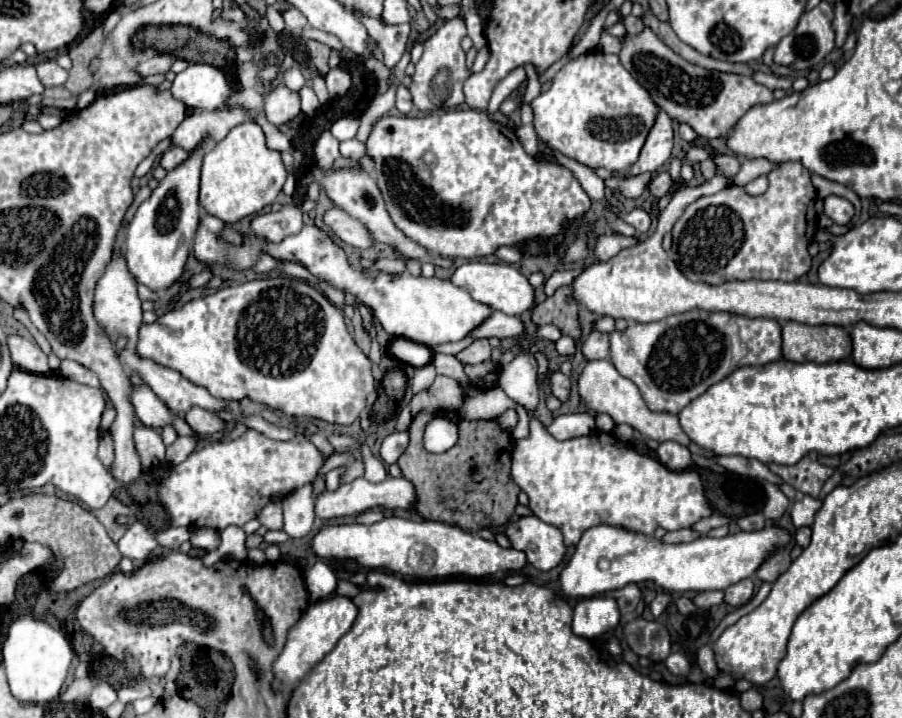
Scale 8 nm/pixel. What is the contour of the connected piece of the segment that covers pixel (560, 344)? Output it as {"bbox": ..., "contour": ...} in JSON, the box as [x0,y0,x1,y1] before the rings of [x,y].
{"bbox":[555,336,576,356],"contour":[[[562,336],[557,340],[555,348],[561,356],[572,356],[576,352],[575,342],[568,336]]]}

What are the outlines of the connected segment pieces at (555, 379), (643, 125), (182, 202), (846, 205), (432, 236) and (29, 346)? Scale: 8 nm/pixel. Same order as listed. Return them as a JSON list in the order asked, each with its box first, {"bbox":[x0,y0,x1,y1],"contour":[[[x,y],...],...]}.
[{"bbox":[551,371,571,401],"contour":[[[553,371],[551,373],[551,393],[559,401],[567,401],[569,387],[571,387],[571,381],[569,381],[569,377],[565,373],[561,373],[561,371]]]},{"bbox":[531,51,661,171],"contour":[[[599,51],[583,53],[565,63],[551,87],[533,99],[531,107],[541,141],[591,169],[605,167],[609,171],[625,171],[637,161],[657,111],[661,111],[649,91],[621,67],[617,55]]]},{"bbox":[125,149,203,291],"contour":[[[197,149],[177,169],[169,171],[159,187],[145,199],[135,217],[129,223],[125,239],[125,259],[129,273],[139,285],[147,285],[153,291],[171,287],[183,273],[189,243],[193,243],[193,231],[199,223],[199,171],[201,171],[203,149]]]},{"bbox":[823,195,855,225],"contour":[[[829,195],[829,197],[825,197],[823,203],[825,203],[825,205],[823,205],[825,215],[831,217],[833,223],[839,223],[839,225],[849,223],[851,217],[853,217],[853,213],[855,213],[855,211],[853,211],[853,205],[851,205],[847,199],[837,197],[837,195]]]},{"bbox":[367,109,591,259],"contour":[[[449,109],[441,115],[425,115],[425,117],[383,117],[381,121],[375,123],[369,139],[367,139],[367,153],[371,155],[371,159],[375,161],[375,173],[377,173],[377,185],[383,193],[389,217],[393,219],[395,227],[401,229],[409,239],[413,239],[415,243],[421,243],[421,247],[429,249],[435,255],[443,255],[443,257],[463,257],[463,259],[475,259],[475,257],[489,257],[495,255],[495,251],[499,247],[505,245],[519,245],[523,247],[527,239],[549,239],[555,235],[565,233],[565,229],[581,219],[589,209],[591,209],[591,197],[587,195],[587,191],[581,187],[581,183],[575,179],[575,175],[555,163],[555,161],[547,161],[547,159],[535,159],[533,155],[525,153],[523,145],[519,143],[513,127],[501,125],[501,123],[493,123],[487,117],[487,111],[477,111],[477,109]]]},{"bbox":[7,335,51,375],"contour":[[[9,335],[7,345],[11,351],[11,359],[17,367],[31,371],[31,373],[39,373],[39,375],[45,375],[51,371],[47,367],[47,355],[33,341],[19,337],[19,335]]]}]

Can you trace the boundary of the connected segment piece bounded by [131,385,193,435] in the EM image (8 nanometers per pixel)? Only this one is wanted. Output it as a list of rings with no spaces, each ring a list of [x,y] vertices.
[[[133,385],[131,405],[133,405],[133,409],[135,409],[135,415],[137,415],[137,417],[141,419],[141,423],[147,425],[147,427],[155,427],[155,429],[157,429],[157,427],[163,427],[163,425],[167,425],[167,423],[173,423],[179,435],[189,435],[189,433],[193,433],[193,431],[189,429],[189,425],[187,425],[181,417],[173,415],[173,413],[165,407],[165,403],[161,403],[161,399],[157,399],[157,395],[153,395],[153,391],[151,391],[149,385]]]

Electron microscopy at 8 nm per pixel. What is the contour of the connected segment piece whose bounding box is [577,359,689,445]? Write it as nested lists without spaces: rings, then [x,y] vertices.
[[[601,359],[601,361],[589,361],[579,377],[579,383],[577,383],[577,389],[579,389],[579,395],[581,395],[581,401],[595,413],[607,413],[611,415],[611,419],[619,425],[619,423],[627,423],[631,425],[633,429],[649,435],[651,439],[655,441],[677,441],[681,445],[689,445],[689,439],[687,435],[683,433],[681,425],[679,425],[679,419],[675,415],[669,415],[669,413],[655,413],[655,411],[649,411],[645,401],[641,399],[641,393],[637,389],[637,385],[629,379],[625,379],[623,375],[619,375],[619,371],[615,369],[615,365],[607,359]]]

